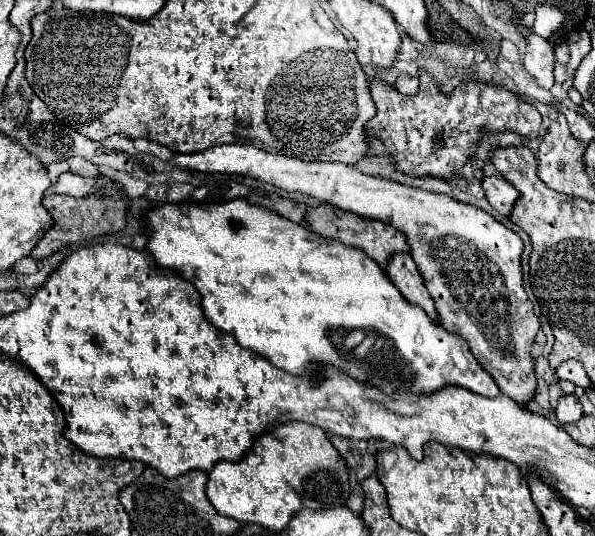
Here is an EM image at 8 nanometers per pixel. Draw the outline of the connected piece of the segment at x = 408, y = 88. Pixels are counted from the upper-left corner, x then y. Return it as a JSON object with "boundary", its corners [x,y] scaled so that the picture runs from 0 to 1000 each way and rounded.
{"boundary":[[[672,136],[669,147],[666,147],[666,155],[662,155],[662,162],[672,174],[679,174],[682,181],[696,181],[703,174],[703,147],[692,144],[692,140],[686,140],[686,136]]]}

